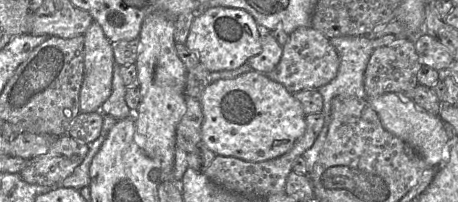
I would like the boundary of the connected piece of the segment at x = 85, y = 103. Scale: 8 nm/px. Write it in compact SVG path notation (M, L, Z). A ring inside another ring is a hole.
M93 21L84 34L84 77L79 104L82 113L97 112L112 92L115 64L111 42Z

